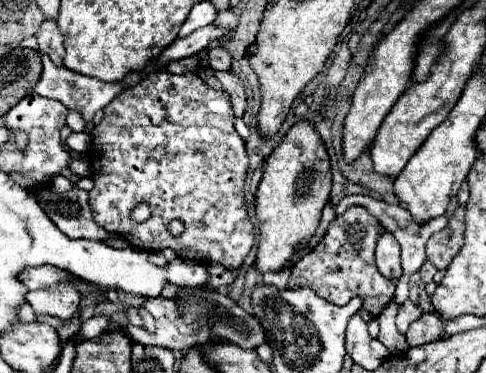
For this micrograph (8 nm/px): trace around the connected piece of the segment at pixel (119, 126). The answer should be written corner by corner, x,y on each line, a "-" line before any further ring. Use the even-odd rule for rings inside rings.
156,71
154,75
148,75
142,83
126,89
124,95
118,95
110,105
106,105
104,107
104,119
102,119
102,123
96,125
90,135
92,135
90,157
92,157
92,179
94,179
94,189
90,191
90,209
92,209
94,221
102,229
106,229
110,233
122,235
130,245
134,245
136,249
144,249
144,251
172,249
182,259
194,259
194,261
200,261
200,263
220,263
226,269
238,269
244,263
246,255
250,253
250,249
254,245
254,225
252,225
252,221
248,217
248,211
246,211
248,207
246,207
246,197
244,197
246,195
244,187
246,187
248,155
246,155
244,139
234,129
234,111
232,111
232,105
230,105
230,95
226,91
212,89
210,85
206,85
192,71
186,71
182,75
170,75
168,71
-
138,203
148,203
150,211
152,211
152,215
146,221
142,221
142,223
138,223
138,221
132,219
132,209
-
174,219
178,219
178,221
184,223
184,231
180,235
170,235
168,233
168,225

